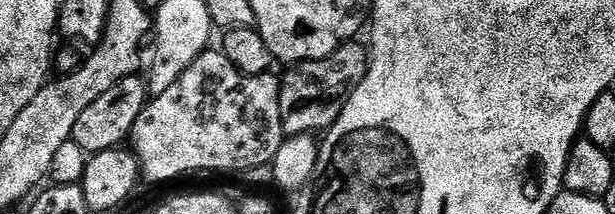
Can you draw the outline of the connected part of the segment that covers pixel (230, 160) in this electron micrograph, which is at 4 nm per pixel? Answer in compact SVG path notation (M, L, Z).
M208 49L166 92L154 95L137 116L129 139L130 149L139 162L142 177L151 182L171 182L182 174L198 170L236 170L242 172L258 166L270 166L283 146L285 135L281 124L280 79L274 73L243 74L218 49Z

